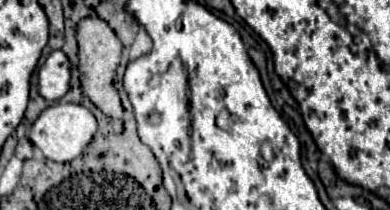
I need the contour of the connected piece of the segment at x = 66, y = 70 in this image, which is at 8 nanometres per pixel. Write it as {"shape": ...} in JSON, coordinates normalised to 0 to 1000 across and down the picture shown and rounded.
{"shape":[[[136,243],[100,329],[100,443],[126,481],[156,471],[177,433],[182,300],[162,243]]]}

